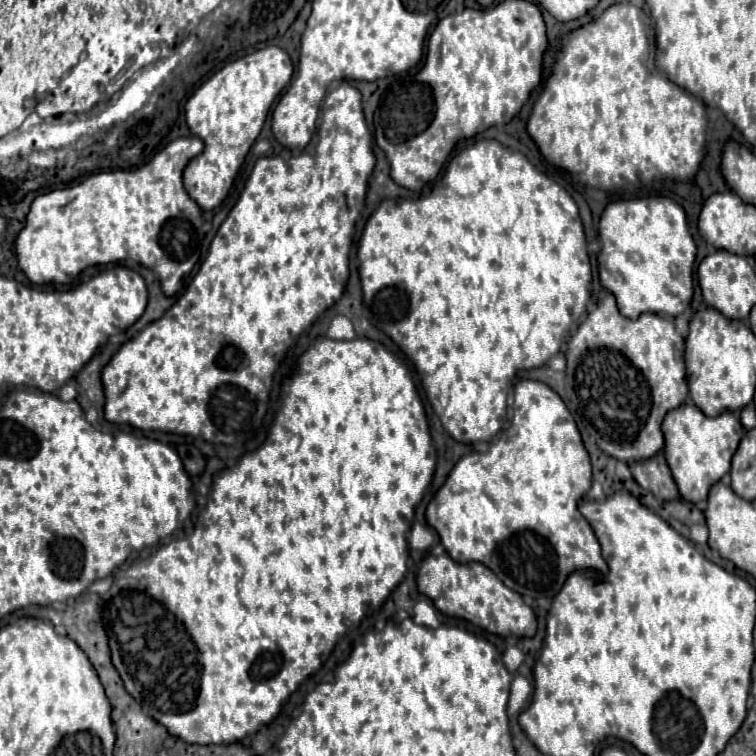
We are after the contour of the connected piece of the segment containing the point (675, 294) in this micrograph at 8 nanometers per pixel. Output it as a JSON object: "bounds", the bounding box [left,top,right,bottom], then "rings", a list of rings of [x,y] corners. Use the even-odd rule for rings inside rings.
{"bounds":[597,196,695,320],"rings":[[[647,196],[609,202],[601,212],[599,220],[599,240],[601,252],[597,254],[599,262],[599,280],[615,296],[619,312],[623,316],[637,320],[643,312],[655,312],[665,316],[681,314],[693,298],[693,264],[695,264],[695,242],[689,234],[685,210],[665,196]]]}

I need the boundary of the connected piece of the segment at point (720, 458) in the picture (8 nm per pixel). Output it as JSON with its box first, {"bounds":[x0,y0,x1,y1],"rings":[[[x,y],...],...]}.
{"bounds":[661,404,745,502],"rings":[[[681,404],[679,408],[667,412],[667,416],[663,418],[661,430],[665,436],[665,448],[663,448],[665,460],[671,468],[679,496],[689,502],[707,500],[709,488],[729,472],[735,448],[739,446],[739,440],[745,434],[745,428],[737,412],[727,410],[711,418],[711,416],[705,416],[693,404]]]}

